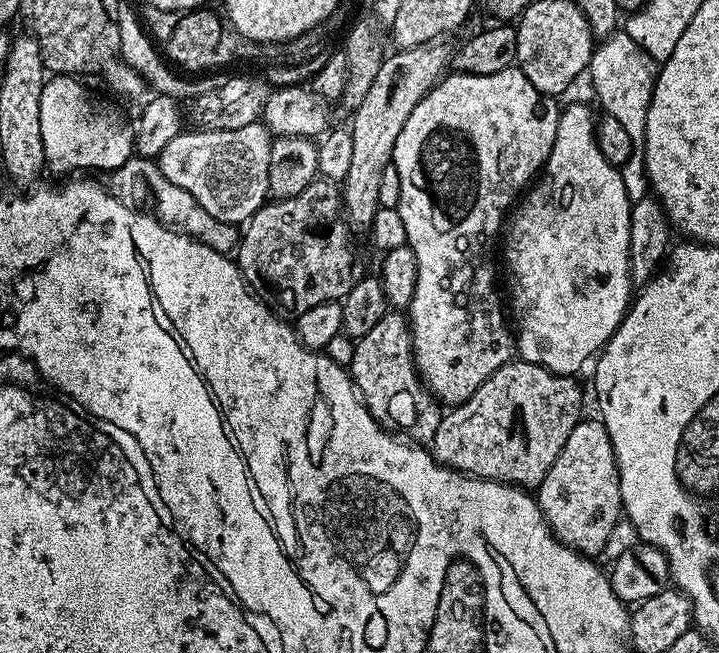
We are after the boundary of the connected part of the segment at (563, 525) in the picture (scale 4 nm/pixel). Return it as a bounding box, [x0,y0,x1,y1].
[535,418,622,558]

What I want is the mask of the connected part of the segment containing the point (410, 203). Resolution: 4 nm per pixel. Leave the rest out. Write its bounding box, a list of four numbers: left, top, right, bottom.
[391,66,562,406]

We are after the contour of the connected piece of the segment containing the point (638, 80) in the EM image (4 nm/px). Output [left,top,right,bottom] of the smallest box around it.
[588,30,659,148]

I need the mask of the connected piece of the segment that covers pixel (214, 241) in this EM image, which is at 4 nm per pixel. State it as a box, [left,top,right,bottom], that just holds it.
[106,155,238,254]

